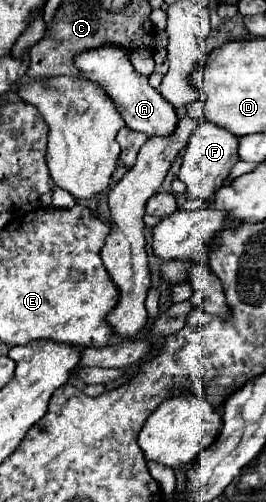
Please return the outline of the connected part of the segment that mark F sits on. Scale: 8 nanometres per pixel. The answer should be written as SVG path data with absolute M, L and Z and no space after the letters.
M201 122L199 128L195 130L195 134L191 136L185 156L183 156L183 164L179 170L179 180L185 182L187 186L187 196L193 200L201 200L207 202L217 188L223 186L225 176L229 176L231 168L239 162L237 156L237 146L239 146L239 138L229 134L227 130L213 126L209 122Z

